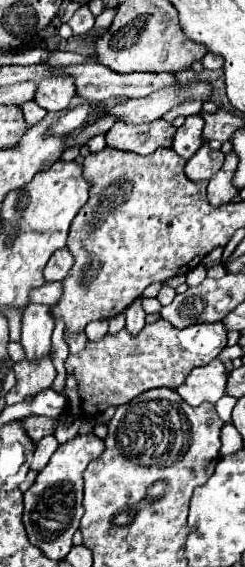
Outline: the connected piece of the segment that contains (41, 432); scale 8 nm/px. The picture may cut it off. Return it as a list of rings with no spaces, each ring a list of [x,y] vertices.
[[[24,417],[22,425],[24,425],[26,435],[32,439],[32,443],[38,443],[42,437],[54,433],[56,419],[50,419],[50,417]]]

